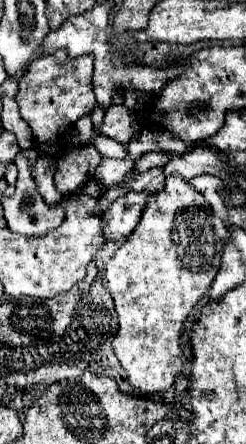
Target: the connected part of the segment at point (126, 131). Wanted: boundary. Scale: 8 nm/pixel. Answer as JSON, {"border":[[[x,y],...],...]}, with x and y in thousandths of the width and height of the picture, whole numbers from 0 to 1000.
{"border":[[[451,239],[427,261],[419,261],[419,275],[402,288],[378,293],[378,306],[435,306],[435,311],[459,311],[492,324],[524,324],[524,315],[541,311],[549,302],[549,257],[508,243],[508,239]]]}

